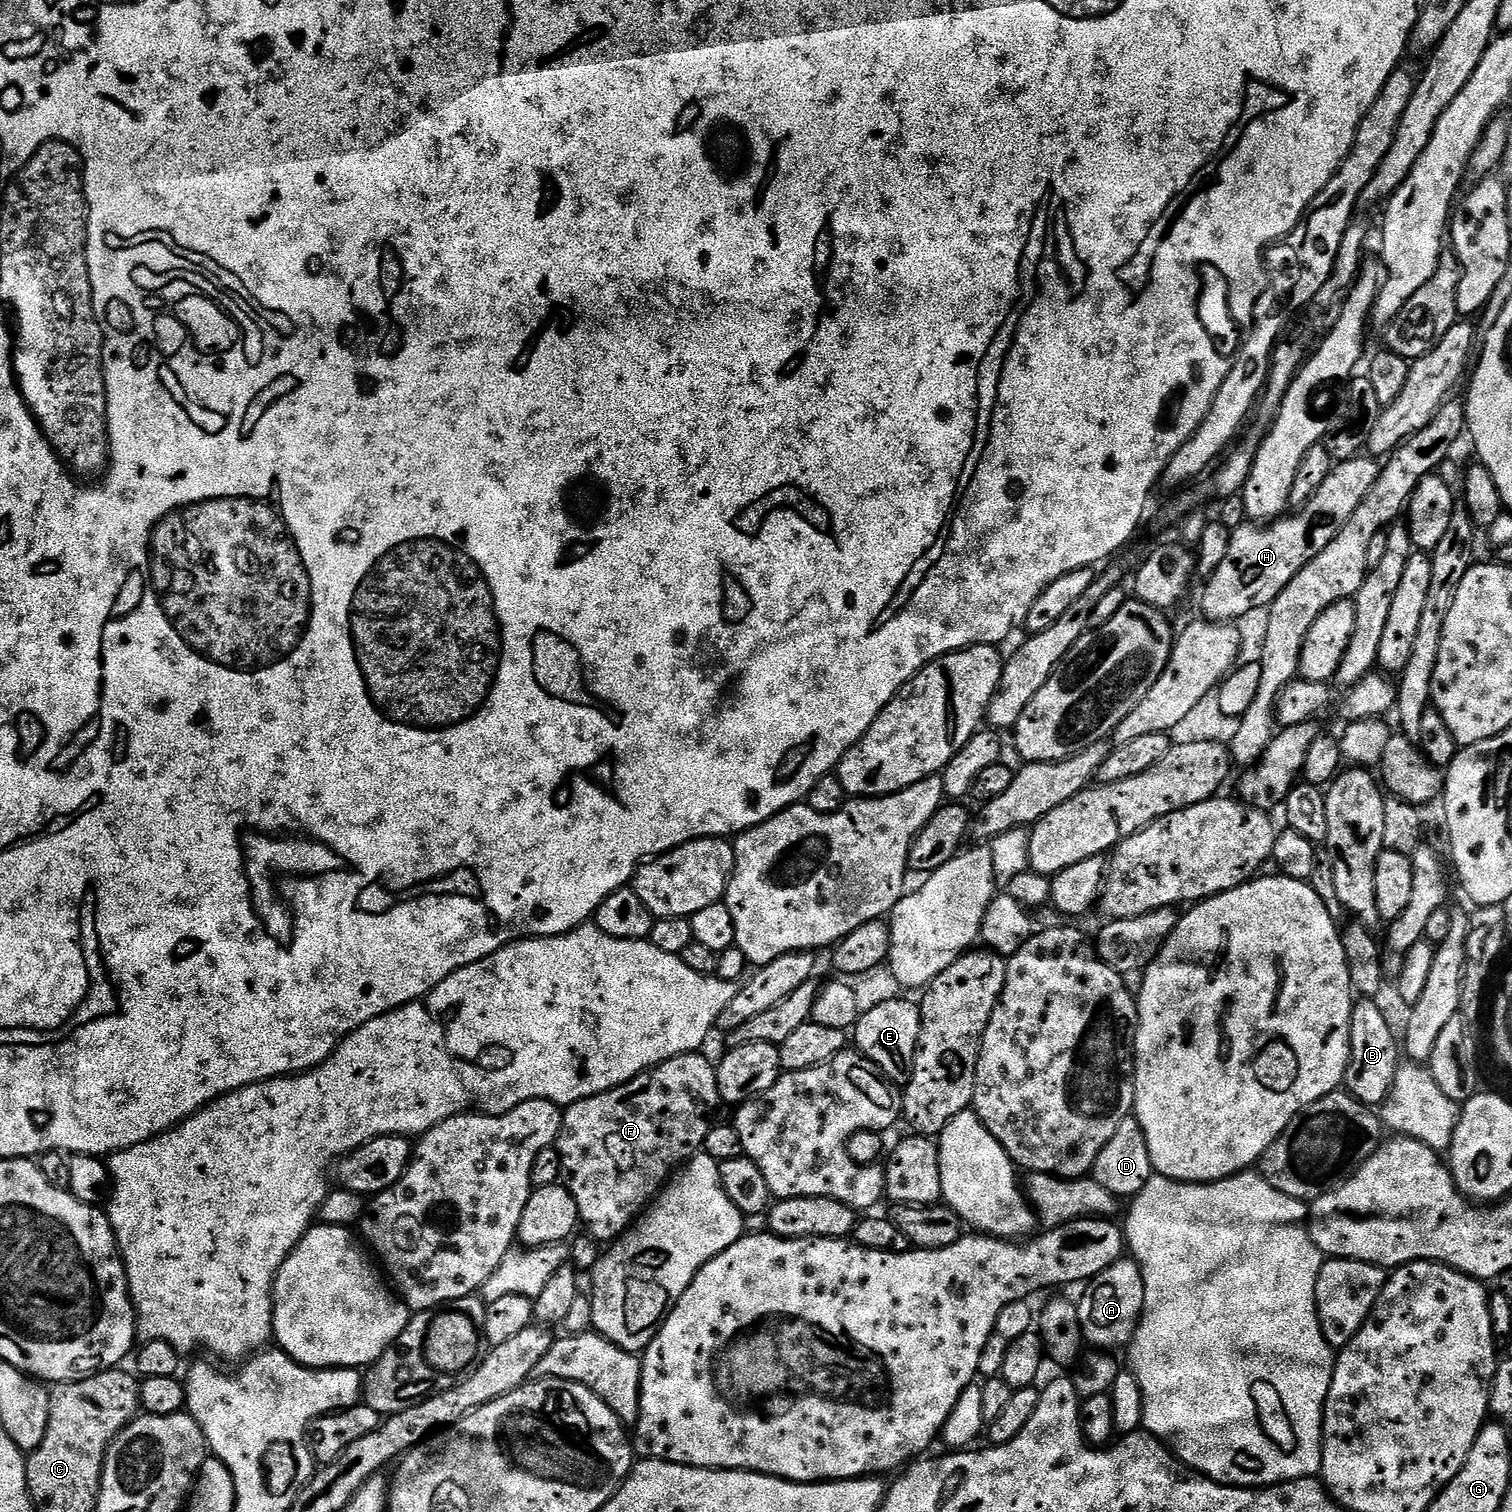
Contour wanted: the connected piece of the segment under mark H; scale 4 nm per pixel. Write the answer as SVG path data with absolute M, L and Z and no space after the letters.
M1367 454L1355 456L1352 460L1333 463L1326 480L1318 486L1316 493L1305 504L1299 505L1293 516L1285 514L1271 522L1246 522L1240 528L1233 529L1226 557L1222 558L1214 574L1207 577L1205 584L1208 585L1200 596L1200 608L1204 611L1201 613L1210 620L1236 622L1239 621L1239 616L1246 615L1248 611L1267 609L1268 605L1274 602L1274 598L1282 594L1290 578L1294 578L1294 574L1298 574L1302 566L1318 558L1318 554L1322 554L1322 550L1326 550L1326 546L1330 546L1330 542L1338 538L1338 530L1346 526L1346 522L1350 520L1350 514L1354 514L1354 510L1362 506L1362 498L1370 494L1370 486L1374 486L1380 469L1381 465Z

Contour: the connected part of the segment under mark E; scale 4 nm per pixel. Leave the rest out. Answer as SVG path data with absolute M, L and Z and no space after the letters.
M884 1000L881 1004L876 1004L872 1009L865 1011L861 1015L860 1019L856 1021L854 1025L854 1044L855 1047L861 1052L861 1054L867 1058L870 1062L874 1062L874 1066L878 1066L880 1071L897 1086L903 1086L910 1082L912 1077L912 1063L914 1062L914 1054L916 1053L916 1047L918 1046L918 1034L920 1033L920 1010L915 1003L911 1004L908 1000Z

